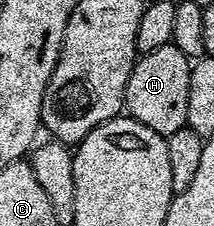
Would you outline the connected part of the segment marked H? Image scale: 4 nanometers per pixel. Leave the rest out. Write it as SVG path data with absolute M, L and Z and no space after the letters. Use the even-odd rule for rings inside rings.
M172 44L142 54L135 61L126 85L124 106L129 117L163 136L183 129L188 116L188 80L191 65L191 59Z

